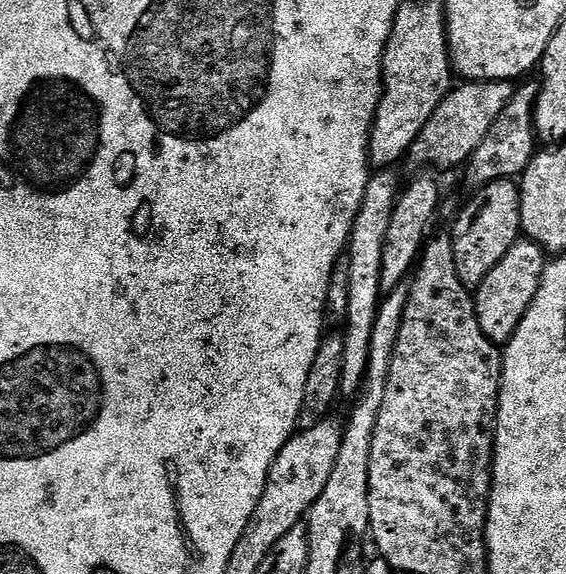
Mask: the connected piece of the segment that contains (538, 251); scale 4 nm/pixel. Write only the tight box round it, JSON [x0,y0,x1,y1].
[474,240,548,346]

